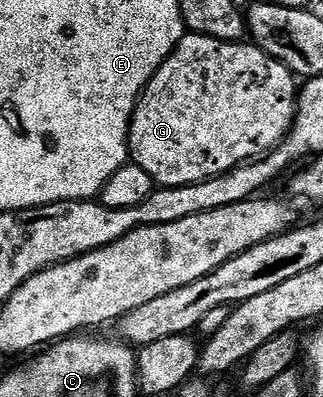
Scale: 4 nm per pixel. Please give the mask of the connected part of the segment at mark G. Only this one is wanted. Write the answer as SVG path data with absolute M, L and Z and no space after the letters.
M184 32L182 39L177 43L177 47L169 55L169 59L165 59L165 63L161 63L161 67L155 72L153 79L149 79L149 83L144 87L143 93L135 105L135 114L131 117L131 130L127 136L130 160L137 167L141 167L141 171L149 171L149 175L154 179L156 186L168 189L201 183L208 181L211 177L221 177L224 173L239 168L240 165L266 157L267 154L274 152L278 145L283 144L283 140L287 138L287 132L295 122L295 112L299 110L299 90L297 78L291 69L282 65L277 59L273 59L265 51L261 51L254 43L222 41L221 39L206 37L203 32Z

